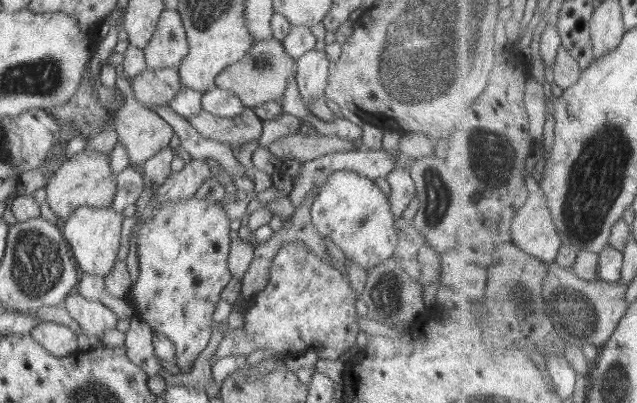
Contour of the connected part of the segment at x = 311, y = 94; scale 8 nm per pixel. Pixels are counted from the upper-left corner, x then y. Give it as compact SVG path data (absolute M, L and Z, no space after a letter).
M312 48L299 56L296 63L296 82L300 96L302 96L302 104L308 110L308 114L311 114L310 104L314 104L325 94L330 60L326 52Z

